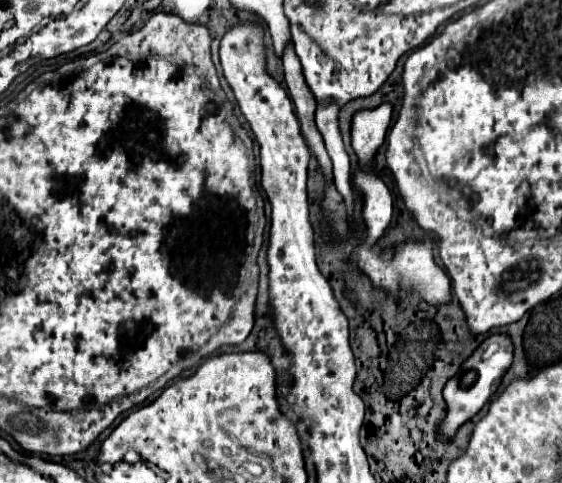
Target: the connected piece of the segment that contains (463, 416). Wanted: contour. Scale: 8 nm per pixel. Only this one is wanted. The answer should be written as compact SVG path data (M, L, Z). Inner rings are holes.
M497 333L497 335L489 335L473 353L471 357L467 357L461 365L461 371L475 371L475 381L469 387L461 387L459 377L453 377L447 381L447 385L443 387L443 397L447 401L447 415L441 423L441 437L443 439L451 439L455 435L455 431L459 429L459 425L463 425L465 421L469 421L489 399L491 395L497 391L503 375L507 373L507 369L513 363L513 341L507 333Z

